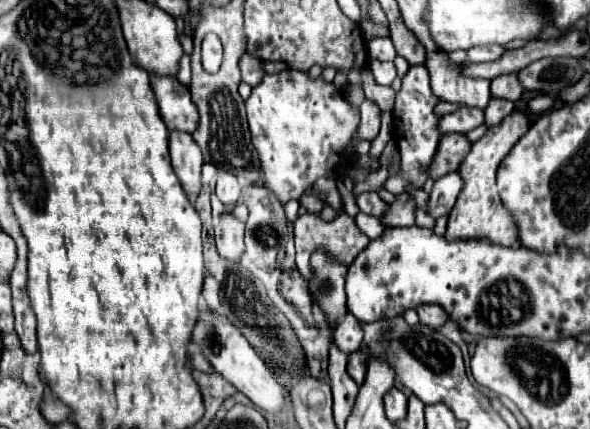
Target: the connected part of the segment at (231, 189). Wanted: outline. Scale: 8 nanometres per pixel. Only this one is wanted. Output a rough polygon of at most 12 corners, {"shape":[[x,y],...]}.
{"shape":[[220,173],[216,181],[216,195],[232,207],[238,201],[238,179]]}

